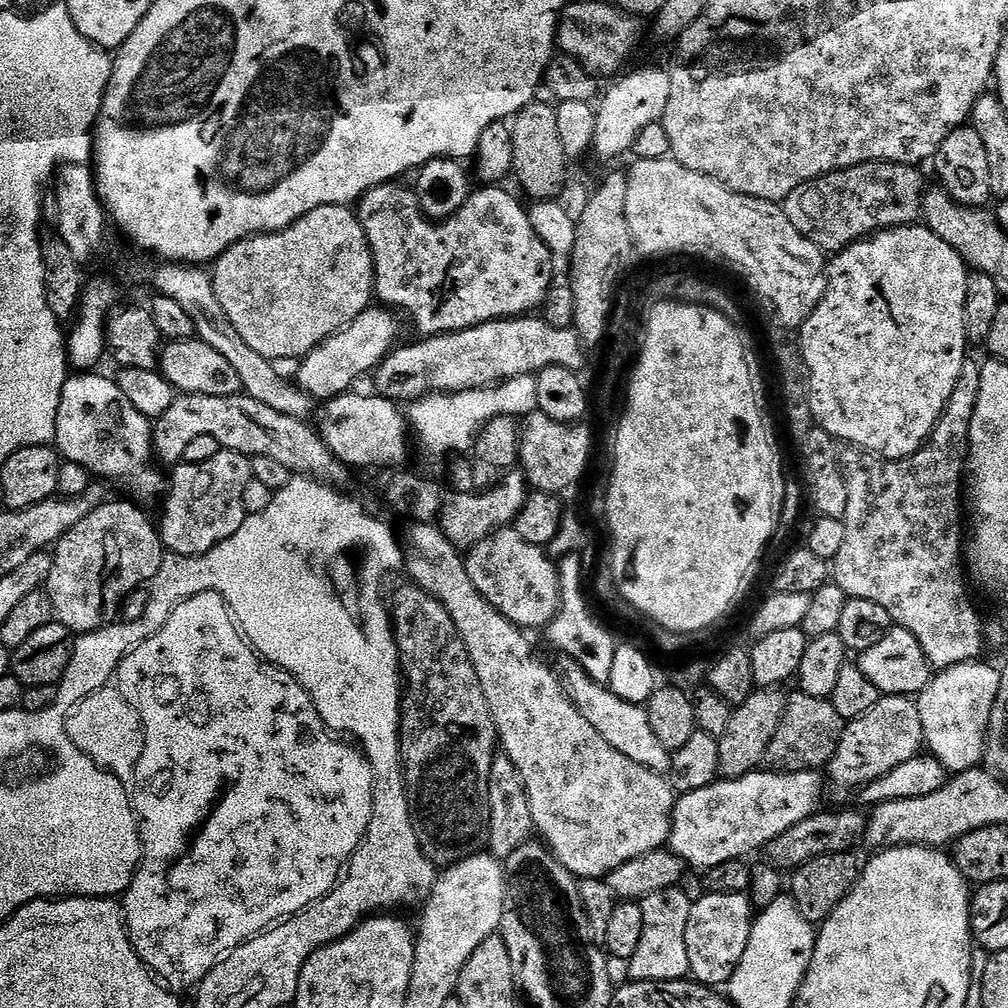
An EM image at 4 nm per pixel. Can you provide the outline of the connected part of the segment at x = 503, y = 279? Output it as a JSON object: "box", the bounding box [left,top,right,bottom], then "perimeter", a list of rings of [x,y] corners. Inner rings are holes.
{"box":[358,182,554,337],"perimeter":[[[400,182],[374,186],[358,201],[360,225],[372,255],[375,299],[389,309],[404,311],[416,323],[421,337],[466,330],[491,320],[519,318],[531,313],[531,308],[539,309],[552,286],[554,254],[534,234],[525,205],[520,205],[504,186],[477,189],[448,220],[426,219],[420,213],[415,191],[403,188]]]}

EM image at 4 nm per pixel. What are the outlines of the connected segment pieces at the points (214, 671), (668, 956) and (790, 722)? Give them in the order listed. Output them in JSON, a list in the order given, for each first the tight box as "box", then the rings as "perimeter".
[{"box":[114,592,372,992],"perimeter":[[[203,592],[181,600],[169,612],[167,622],[151,638],[122,657],[114,680],[125,702],[140,716],[144,731],[141,757],[130,779],[132,814],[140,833],[142,855],[128,891],[122,896],[122,919],[128,930],[128,940],[140,961],[157,980],[179,992],[185,986],[199,985],[204,975],[228,953],[277,922],[321,900],[336,885],[372,821],[372,768],[359,747],[343,744],[340,741],[343,739],[324,727],[310,694],[306,694],[302,685],[286,670],[268,663],[244,639],[232,618],[228,601],[217,592]]]},{"box":[626,886,692,982],"perimeter":[[[677,886],[666,890],[658,890],[656,894],[650,894],[644,900],[639,901],[642,910],[642,936],[634,954],[626,962],[628,980],[645,980],[646,982],[683,980],[689,975],[688,955],[686,954],[686,922],[692,909],[692,900],[682,889],[683,887]]]},{"box":[763,690,846,772],"perimeter":[[[799,690],[787,697],[784,713],[778,722],[778,730],[774,730],[774,738],[770,738],[765,748],[763,763],[774,772],[814,772],[823,769],[832,761],[836,752],[836,743],[840,741],[846,721],[841,718],[829,699],[810,698],[810,694]]]}]

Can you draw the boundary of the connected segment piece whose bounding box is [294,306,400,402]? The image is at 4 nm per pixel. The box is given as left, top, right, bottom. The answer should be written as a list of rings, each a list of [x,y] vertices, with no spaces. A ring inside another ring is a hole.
[[[370,306],[354,322],[338,330],[330,338],[323,340],[312,352],[308,352],[299,361],[294,382],[313,401],[333,400],[353,387],[359,376],[371,373],[380,367],[381,360],[392,351],[397,343],[396,335],[400,328],[396,325],[395,311],[384,306]]]

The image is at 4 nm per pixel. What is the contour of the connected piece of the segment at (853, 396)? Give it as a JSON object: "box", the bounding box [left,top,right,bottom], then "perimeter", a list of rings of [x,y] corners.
{"box":[798,226,970,460],"perimeter":[[[905,226],[902,228],[885,228],[882,232],[877,232],[870,236],[865,236],[863,240],[856,241],[855,244],[849,246],[849,248],[843,248],[842,251],[835,253],[827,261],[826,264],[826,277],[827,284],[824,287],[824,296],[821,297],[815,310],[812,311],[810,316],[806,318],[804,325],[798,329],[798,336],[800,336],[800,348],[798,344],[798,352],[802,357],[802,368],[808,371],[808,380],[806,376],[806,399],[808,402],[808,411],[810,413],[811,419],[816,420],[818,423],[819,431],[828,433],[832,437],[833,441],[840,442],[840,440],[845,440],[848,444],[857,444],[857,449],[863,450],[865,453],[871,454],[877,458],[883,458],[885,460],[901,460],[907,456],[912,456],[917,452],[922,445],[924,445],[925,440],[928,439],[932,434],[933,428],[936,427],[940,415],[944,413],[944,407],[948,405],[948,400],[952,397],[952,391],[954,386],[958,382],[960,377],[960,372],[964,369],[966,363],[966,357],[964,357],[964,351],[970,347],[970,341],[968,335],[966,334],[966,318],[964,317],[964,303],[966,302],[966,282],[968,281],[969,267],[964,263],[962,257],[957,254],[954,249],[952,249],[949,244],[942,242],[942,238],[938,238],[938,234],[934,234],[926,226]]]}

